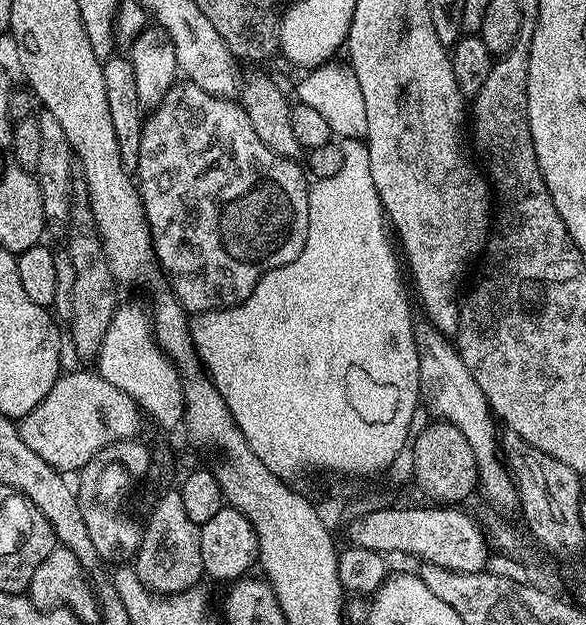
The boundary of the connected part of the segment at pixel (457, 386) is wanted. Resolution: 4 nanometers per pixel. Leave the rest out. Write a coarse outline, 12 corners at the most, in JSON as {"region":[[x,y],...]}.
{"region":[[414,330],[420,400],[476,454],[478,483],[498,508],[518,508],[496,417],[457,347]]}

